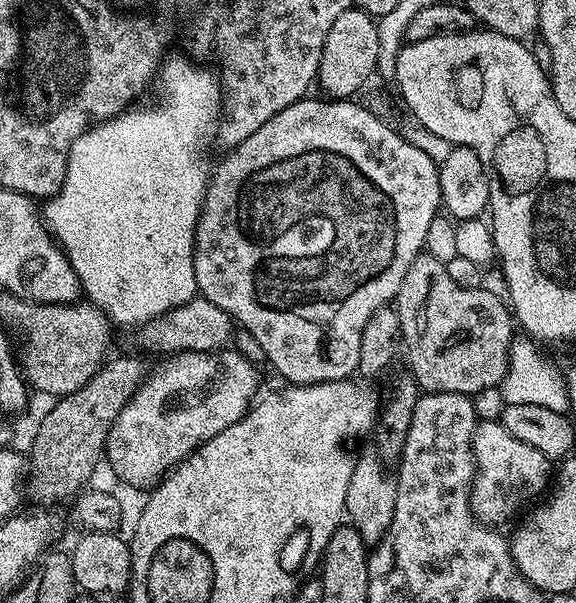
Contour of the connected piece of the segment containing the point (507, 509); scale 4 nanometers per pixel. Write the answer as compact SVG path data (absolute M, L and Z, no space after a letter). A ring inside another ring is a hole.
M499 419L480 420L476 424L473 455L475 478L471 484L471 510L477 520L485 526L503 527L499 525L505 524L514 513L522 514L547 485L549 460L529 443L515 439Z

